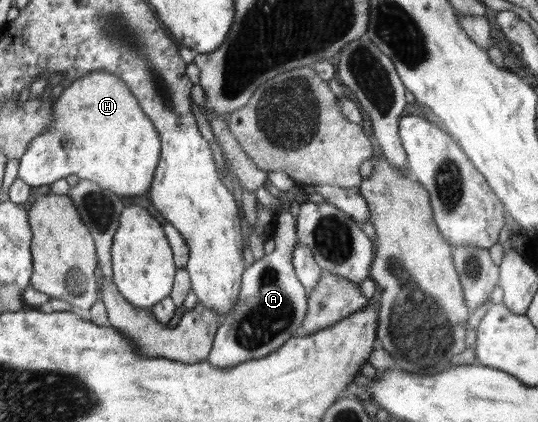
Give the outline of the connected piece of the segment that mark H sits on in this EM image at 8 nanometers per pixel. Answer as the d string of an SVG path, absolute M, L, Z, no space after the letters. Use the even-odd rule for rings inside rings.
M90 71L75 79L54 102L54 119L45 133L35 137L18 163L18 178L30 187L50 185L56 180L76 175L80 179L94 181L100 187L112 191L121 198L148 193L157 164L161 157L161 140L150 118L144 115L138 100L124 80L110 72Z

